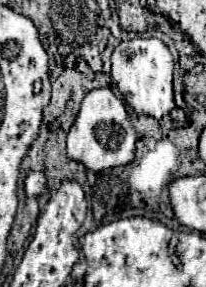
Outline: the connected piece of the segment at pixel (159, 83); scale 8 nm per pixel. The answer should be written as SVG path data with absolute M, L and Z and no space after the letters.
M136 37L122 41L112 53L112 83L136 113L160 119L174 109L173 74L172 53L160 39Z

